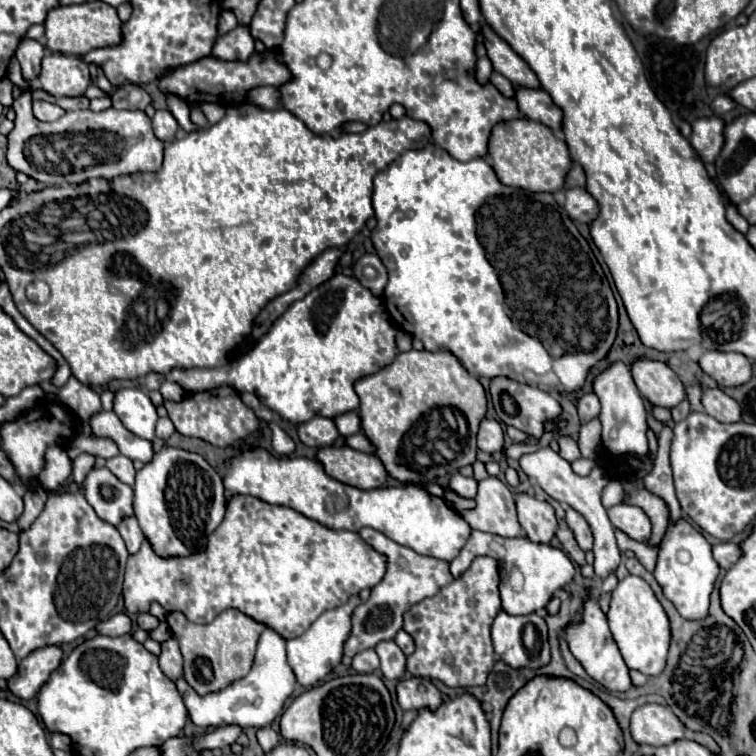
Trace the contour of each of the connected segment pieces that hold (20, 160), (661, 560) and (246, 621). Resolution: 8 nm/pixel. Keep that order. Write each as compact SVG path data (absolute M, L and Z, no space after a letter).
M17 61L9 63L7 77L21 89L21 95L13 103L13 111L17 113L15 129L7 135L9 137L7 161L15 171L27 173L29 177L33 177L33 179L37 179L45 185L69 185L69 183L83 183L91 177L113 179L117 175L139 173L139 171L155 173L155 171L161 169L165 143L153 135L151 121L143 111L117 111L113 107L105 109L105 111L99 111L99 113L93 113L91 109L67 111L63 115L63 121L55 121L55 125L53 123L43 123L43 121L37 121L33 117L33 111L31 111L31 83L21 75L21 65Z
M683 517L677 521L669 519L667 531L659 543L659 555L653 575L663 589L663 595L677 607L677 611L685 619L703 619L707 615L709 595L719 575L719 565L711 555L711 545L707 543L707 539Z
M237 609L223 611L221 615L217 615L215 621L207 625L191 623L183 613L171 613L167 623L171 627L171 633L179 641L185 659L185 681L199 695L221 691L221 687L229 687L229 683L243 679L249 673L249 667L253 665L257 639L263 631L261 623Z

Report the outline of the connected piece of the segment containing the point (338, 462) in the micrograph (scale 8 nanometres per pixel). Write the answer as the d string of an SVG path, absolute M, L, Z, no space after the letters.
M323 447L315 457L335 481L357 489L377 489L387 481L383 463L369 453L351 447Z

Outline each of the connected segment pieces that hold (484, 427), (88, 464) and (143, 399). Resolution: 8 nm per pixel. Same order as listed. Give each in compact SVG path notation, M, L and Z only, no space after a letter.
M483 419L477 433L477 445L485 453L503 449L503 427L495 419Z
M81 453L81 455L77 455L77 457L73 459L73 479L77 481L79 487L81 487L83 479L85 479L85 475L87 475L87 471L89 471L93 465L95 465L95 457L89 455L89 453Z
M127 387L127 389L115 391L113 411L133 435L147 441L155 437L155 423L159 417L157 417L155 405L141 389Z

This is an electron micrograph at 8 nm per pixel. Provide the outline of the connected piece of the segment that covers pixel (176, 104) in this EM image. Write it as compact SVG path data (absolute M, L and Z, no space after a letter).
M167 95L167 103L169 103L169 111L173 113L173 117L177 119L177 123L185 129L185 131L197 131L199 127L189 119L189 107L187 103L177 97L177 95Z

